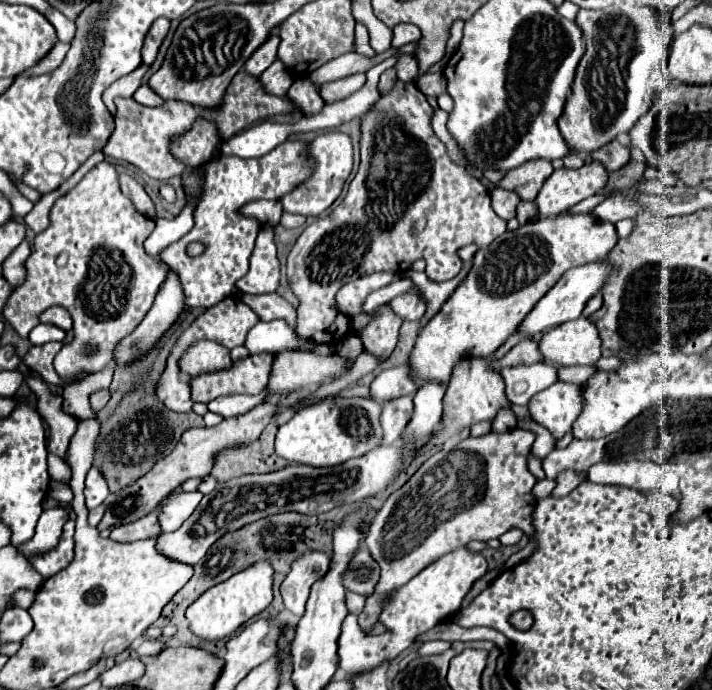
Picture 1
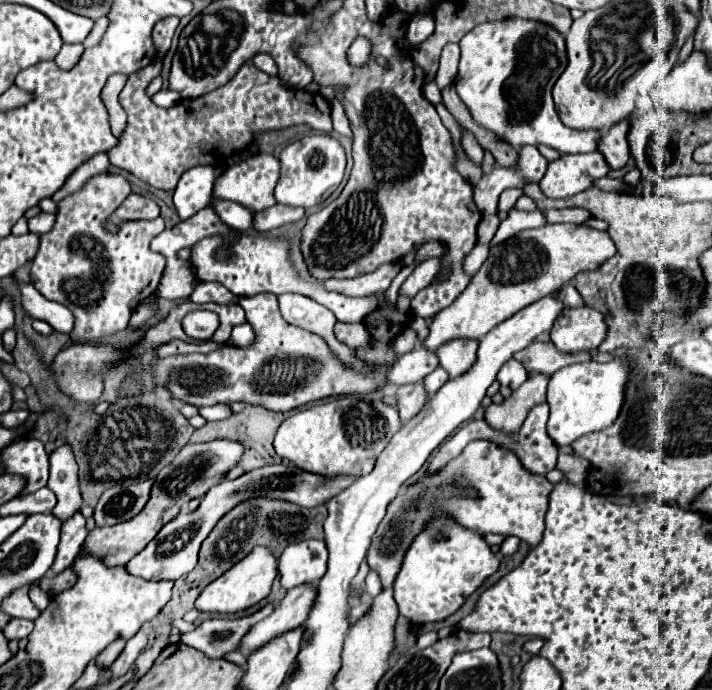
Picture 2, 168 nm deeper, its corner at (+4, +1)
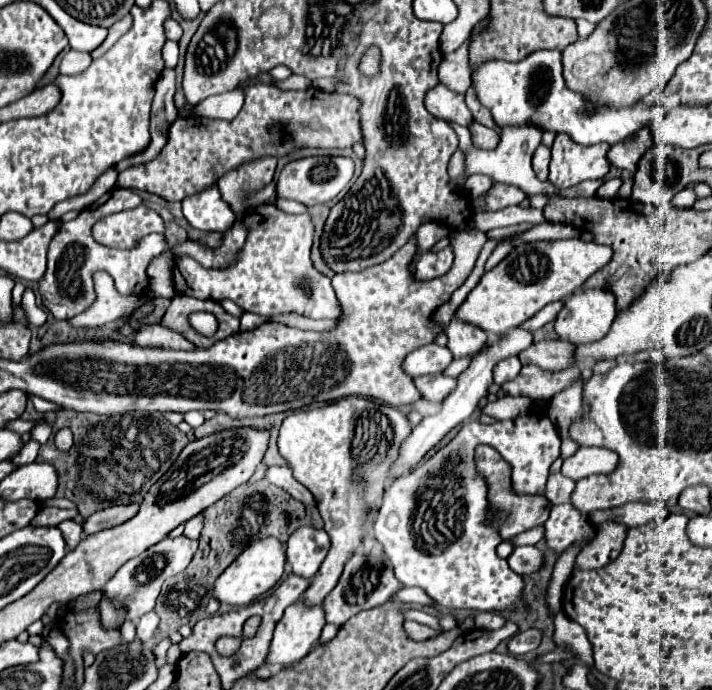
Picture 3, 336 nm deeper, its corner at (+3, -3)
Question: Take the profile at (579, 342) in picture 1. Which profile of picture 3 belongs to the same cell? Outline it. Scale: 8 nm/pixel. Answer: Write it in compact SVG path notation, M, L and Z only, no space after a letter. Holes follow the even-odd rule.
M581 288L563 300L563 308L555 320L555 330L563 340L569 340L571 344L587 344L601 340L609 332L615 316L617 316L617 308L615 308L613 292Z

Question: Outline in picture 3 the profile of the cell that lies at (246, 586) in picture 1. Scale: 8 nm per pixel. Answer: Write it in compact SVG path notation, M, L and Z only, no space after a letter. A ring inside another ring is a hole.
M261 538L249 544L247 550L241 552L241 556L237 556L237 560L233 560L231 566L225 568L225 572L217 578L215 598L221 600L223 604L233 604L233 606L251 604L279 582L283 570L285 570L285 548L279 542L279 538Z

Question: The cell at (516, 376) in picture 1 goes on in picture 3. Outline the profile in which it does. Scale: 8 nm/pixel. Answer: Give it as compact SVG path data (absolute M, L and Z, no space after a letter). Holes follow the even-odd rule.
M517 356L503 358L503 362L497 362L497 370L493 370L493 376L495 376L493 382L501 386L503 382L513 380L519 374L519 370L521 370L521 362Z

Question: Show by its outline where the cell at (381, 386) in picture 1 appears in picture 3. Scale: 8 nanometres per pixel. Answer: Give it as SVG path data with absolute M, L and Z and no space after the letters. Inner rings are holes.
M427 344L421 346L417 350L413 350L407 358L405 358L405 372L413 378L421 376L421 374L437 374L443 372L453 360L453 354L447 350L447 346L439 346L439 344Z

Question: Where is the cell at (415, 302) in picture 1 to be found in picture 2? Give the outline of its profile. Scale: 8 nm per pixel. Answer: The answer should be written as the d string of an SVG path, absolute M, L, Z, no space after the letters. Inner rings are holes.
M430 258L422 264L418 264L414 268L414 272L406 278L406 282L400 288L400 296L408 296L414 298L424 286L428 286L432 282L432 278L436 276L436 272L440 270L440 258Z

